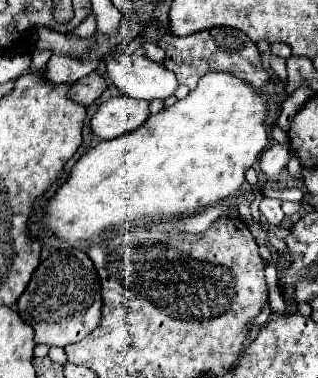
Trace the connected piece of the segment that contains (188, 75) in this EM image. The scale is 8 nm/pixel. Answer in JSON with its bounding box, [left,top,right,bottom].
[158,27,268,89]

